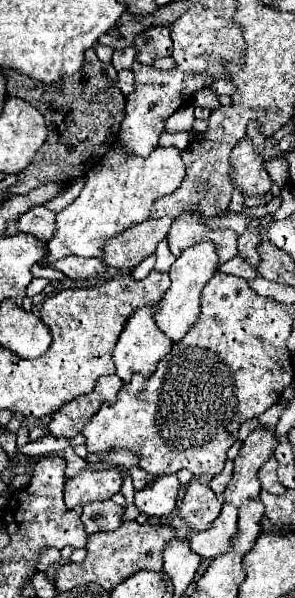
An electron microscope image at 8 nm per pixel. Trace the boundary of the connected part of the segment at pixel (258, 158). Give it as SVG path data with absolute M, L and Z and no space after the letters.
M248 136L234 146L230 160L234 166L234 186L242 188L244 196L262 196L272 188L274 182L264 168L266 160L262 160L262 154Z

